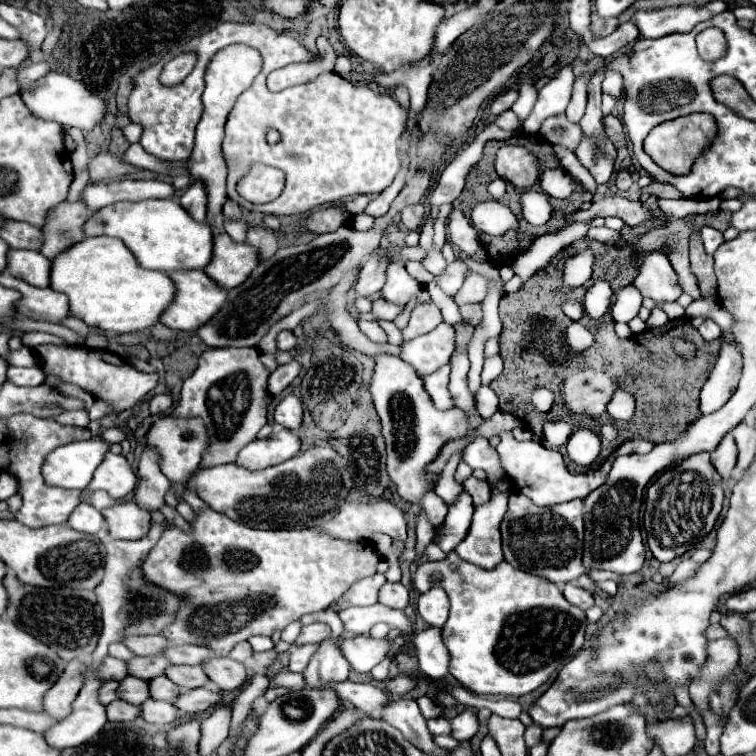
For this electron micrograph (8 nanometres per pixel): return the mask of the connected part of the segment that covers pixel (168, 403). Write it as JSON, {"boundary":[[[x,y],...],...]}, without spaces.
{"boundary":[[[164,393],[164,395],[154,395],[152,401],[150,401],[150,413],[152,413],[152,415],[166,413],[170,407],[172,407],[172,397],[170,397],[168,393]]]}

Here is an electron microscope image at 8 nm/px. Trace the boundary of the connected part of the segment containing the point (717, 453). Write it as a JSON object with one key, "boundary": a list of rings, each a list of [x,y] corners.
{"boundary":[[[732,433],[724,435],[720,445],[712,451],[712,465],[722,475],[724,481],[730,479],[730,473],[732,473],[732,469],[736,465],[736,441],[734,441]]]}

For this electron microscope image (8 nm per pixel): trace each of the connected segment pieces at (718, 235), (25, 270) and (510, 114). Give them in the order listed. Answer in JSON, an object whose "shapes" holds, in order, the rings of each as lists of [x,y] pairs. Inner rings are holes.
{"shapes":[[[[702,227],[700,229],[700,237],[704,241],[704,249],[706,253],[716,253],[716,249],[724,243],[724,237],[722,237],[722,231],[716,231],[712,227]]],[[[10,249],[6,271],[34,287],[50,287],[52,263],[40,251]]],[[[504,111],[502,115],[496,117],[496,125],[500,129],[506,129],[506,131],[522,131],[522,123],[520,119],[516,117],[514,111]]]]}

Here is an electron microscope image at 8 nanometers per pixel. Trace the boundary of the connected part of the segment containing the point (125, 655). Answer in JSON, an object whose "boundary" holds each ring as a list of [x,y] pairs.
{"boundary":[[[114,643],[114,645],[110,645],[110,655],[112,655],[112,657],[118,657],[118,659],[124,659],[124,661],[136,657],[124,643]]]}

